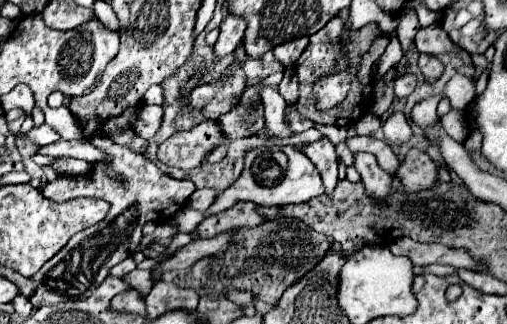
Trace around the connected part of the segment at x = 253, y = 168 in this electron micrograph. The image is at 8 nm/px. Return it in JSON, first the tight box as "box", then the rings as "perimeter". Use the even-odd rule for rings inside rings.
{"box":[174,147,324,233],"perimeter":[[[254,147],[244,151],[244,169],[238,181],[230,189],[226,189],[226,193],[222,193],[204,215],[190,207],[184,207],[182,211],[178,211],[178,215],[174,215],[174,221],[178,223],[182,233],[192,233],[204,217],[212,213],[220,213],[238,201],[254,201],[264,207],[274,207],[274,205],[286,205],[286,203],[304,203],[322,193],[324,193],[324,185],[322,185],[320,171],[296,147]],[[286,157],[288,157],[288,167],[286,167]]]}

